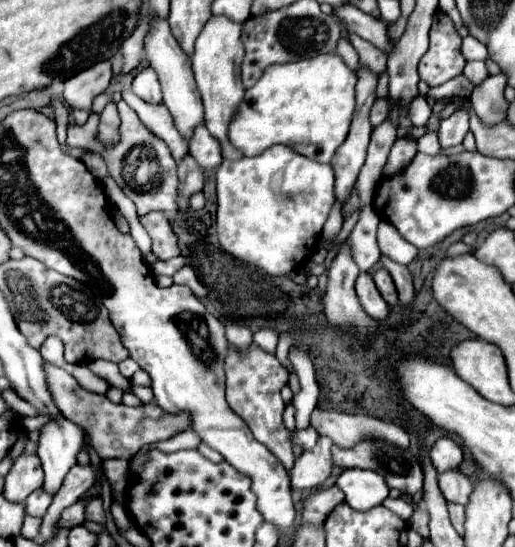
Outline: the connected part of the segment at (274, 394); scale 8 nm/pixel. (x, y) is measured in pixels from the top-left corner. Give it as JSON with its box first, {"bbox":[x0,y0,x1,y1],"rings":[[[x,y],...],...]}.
{"bbox":[226,345,295,471],"rings":[[[256,345],[248,349],[248,353],[242,357],[234,347],[228,349],[226,357],[226,401],[236,411],[252,432],[254,438],[266,445],[280,463],[284,463],[286,471],[292,471],[295,457],[292,455],[292,443],[290,443],[290,431],[282,423],[284,413],[284,401],[280,397],[282,385],[288,383],[288,371],[282,367],[282,363],[276,359],[276,355],[264,353]]]}

